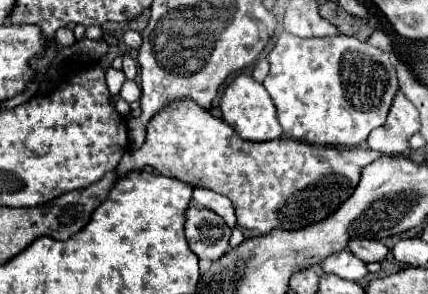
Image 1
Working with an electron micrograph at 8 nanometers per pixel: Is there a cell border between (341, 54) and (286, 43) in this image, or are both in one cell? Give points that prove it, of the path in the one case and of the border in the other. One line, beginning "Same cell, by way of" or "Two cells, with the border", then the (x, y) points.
Same cell, by way of (334, 63), (308, 78)

